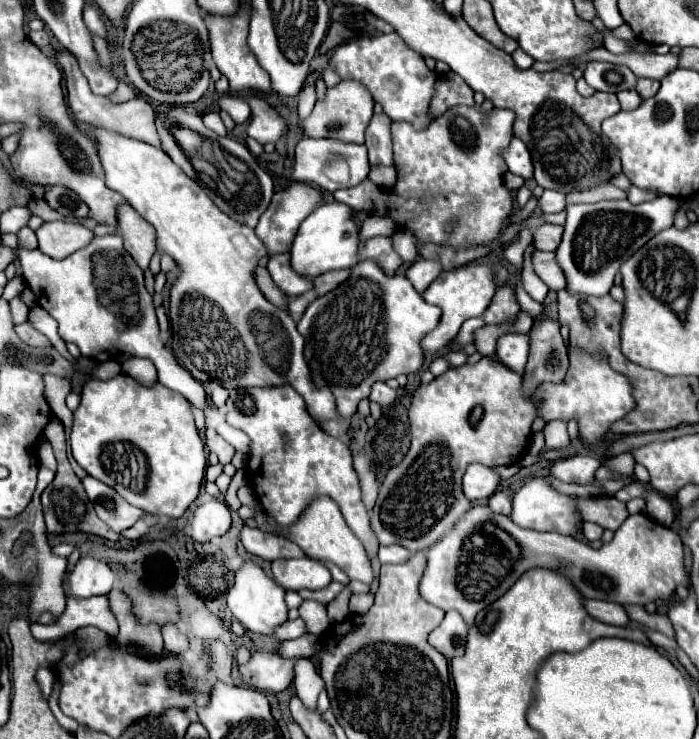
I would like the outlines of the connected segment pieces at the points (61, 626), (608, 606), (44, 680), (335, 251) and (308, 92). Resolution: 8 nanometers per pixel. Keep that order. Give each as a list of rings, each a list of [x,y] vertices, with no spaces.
[[[67,596],[67,610],[63,612],[63,616],[53,624],[33,624],[31,632],[37,640],[61,640],[83,626],[97,626],[111,638],[117,636],[117,620],[107,606],[107,596],[89,600],[73,600],[71,596]]]
[[[585,600],[585,608],[589,610],[589,614],[593,614],[595,618],[599,618],[601,622],[611,624],[611,626],[627,626],[631,622],[625,608],[621,604],[615,604],[615,602]]]
[[[39,670],[39,672],[37,672],[37,682],[43,686],[41,690],[43,690],[45,698],[49,698],[51,688],[53,688],[53,682],[55,682],[55,674],[49,672],[49,670]]]
[[[333,200],[321,204],[301,222],[301,228],[291,248],[291,266],[299,274],[315,278],[329,270],[353,268],[359,262],[357,254],[359,254],[359,222],[355,220],[355,212],[347,204]]]
[[[309,82],[301,94],[299,94],[299,122],[311,114],[313,106],[317,102],[317,94],[315,94],[315,82]]]

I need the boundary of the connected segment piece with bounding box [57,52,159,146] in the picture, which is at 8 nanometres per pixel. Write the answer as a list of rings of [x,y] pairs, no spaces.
[[[57,52],[57,64],[61,66],[63,74],[65,74],[65,84],[67,84],[67,102],[73,114],[73,120],[77,124],[99,124],[105,126],[107,130],[113,132],[121,132],[125,136],[133,136],[137,140],[149,142],[153,146],[159,146],[159,138],[157,138],[157,130],[155,130],[155,112],[151,108],[151,104],[143,98],[135,98],[123,104],[113,104],[107,96],[97,96],[89,90],[87,78],[81,74],[77,60],[73,58],[73,54],[69,52]]]

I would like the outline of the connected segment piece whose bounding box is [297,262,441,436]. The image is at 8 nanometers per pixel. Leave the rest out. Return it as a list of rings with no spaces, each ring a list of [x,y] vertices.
[[[359,262],[351,270],[349,280],[337,286],[337,290],[313,300],[297,328],[307,342],[305,358],[313,378],[317,374],[333,390],[341,416],[339,422],[323,424],[323,430],[331,436],[345,434],[349,418],[355,414],[359,400],[369,396],[373,382],[417,372],[425,360],[421,340],[439,320],[441,310],[427,304],[405,276],[385,278],[373,262]]]

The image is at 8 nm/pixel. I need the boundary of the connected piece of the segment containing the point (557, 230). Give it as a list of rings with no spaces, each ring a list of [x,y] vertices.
[[[543,224],[533,232],[533,244],[537,250],[551,250],[555,252],[563,236],[563,226],[553,226],[553,224]]]

